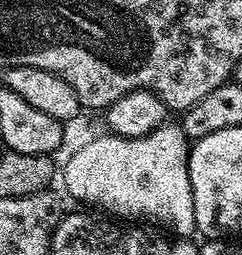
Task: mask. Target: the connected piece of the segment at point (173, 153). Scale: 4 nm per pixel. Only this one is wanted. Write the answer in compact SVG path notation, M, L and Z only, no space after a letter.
M165 123L159 125L154 131L150 131L150 135L142 135L141 137L118 137L115 135L103 135L104 137L96 137L93 141L88 141L85 145L80 145L68 157L68 162L64 165L64 185L68 188L68 193L76 201L81 201L81 206L91 207L93 210L105 209L105 214L111 215L116 219L136 219L132 217L145 217L148 221L157 221L160 225L165 225L169 234L175 235L180 239L188 239L196 233L196 220L194 219L194 195L190 187L190 175L188 174L188 151L190 148L190 139L185 135L183 128L179 124Z

